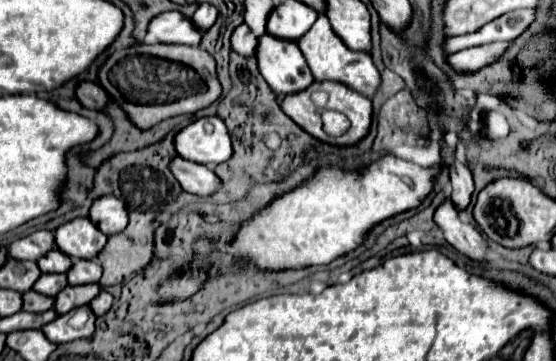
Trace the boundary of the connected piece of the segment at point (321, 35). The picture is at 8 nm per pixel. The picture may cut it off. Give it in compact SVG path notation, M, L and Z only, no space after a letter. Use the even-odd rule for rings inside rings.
M318 16L314 28L310 28L310 32L306 36L302 36L302 40L298 40L298 46L300 46L308 66L312 70L314 80L332 80L332 82L346 84L346 86L354 88L356 92L360 92L362 96L366 96L370 100L378 91L381 77L371 55L365 52L348 50L342 44L342 40L334 34L334 30L332 30L332 26L330 26L326 16Z

